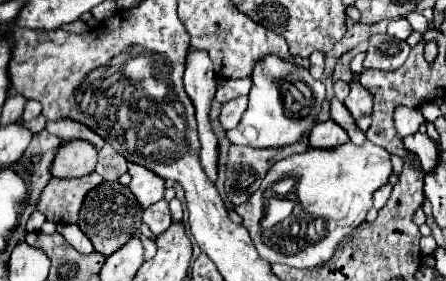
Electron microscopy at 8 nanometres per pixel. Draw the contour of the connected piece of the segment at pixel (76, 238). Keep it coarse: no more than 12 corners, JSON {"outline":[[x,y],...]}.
{"outline":[[58,226],[56,232],[78,252],[90,254],[92,242],[74,226]]}

